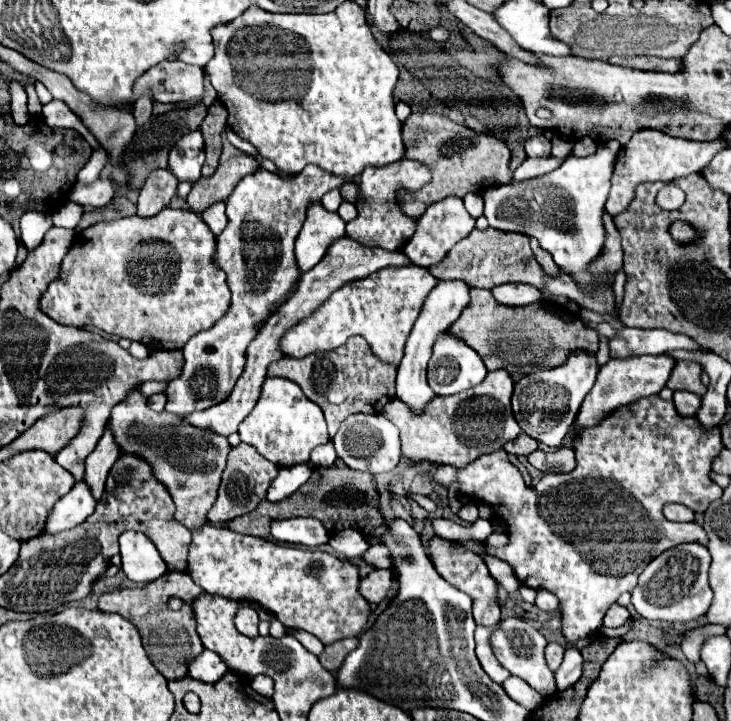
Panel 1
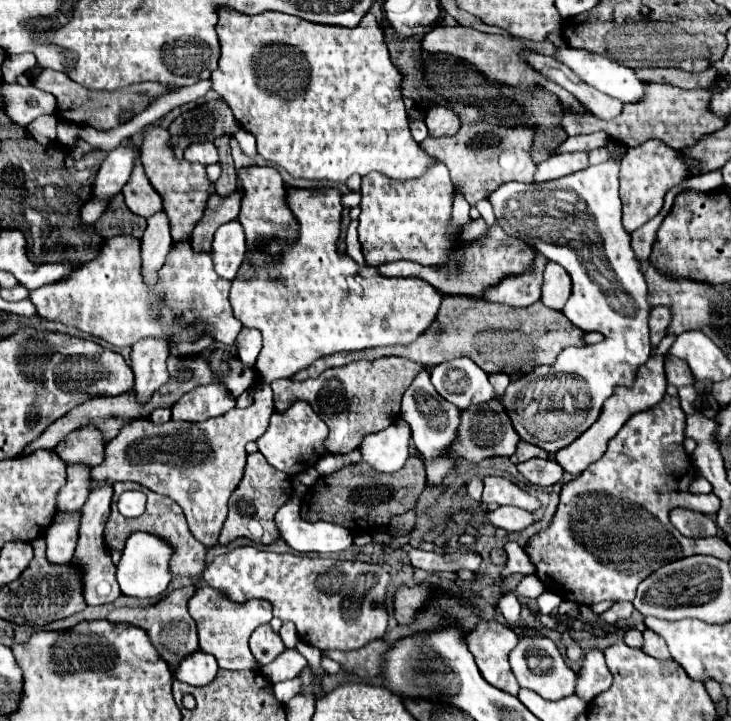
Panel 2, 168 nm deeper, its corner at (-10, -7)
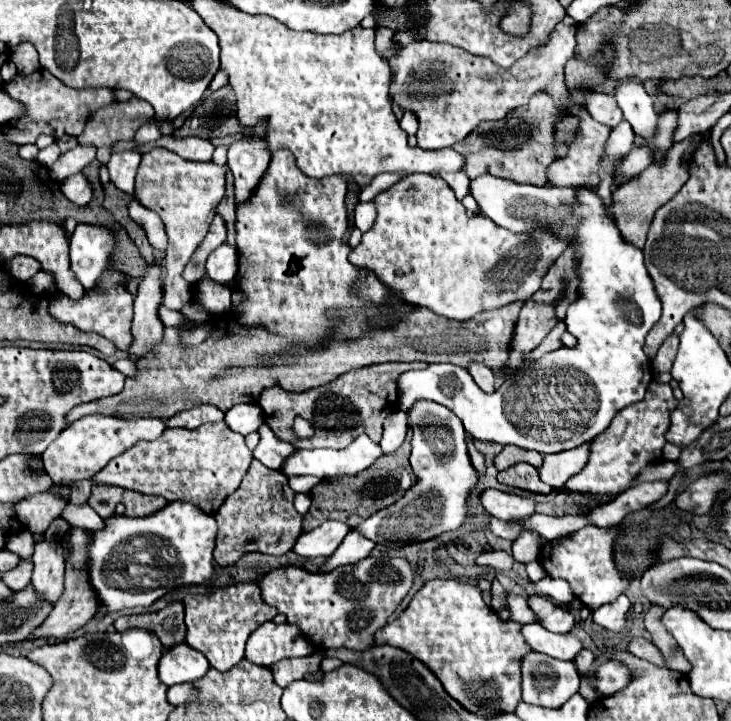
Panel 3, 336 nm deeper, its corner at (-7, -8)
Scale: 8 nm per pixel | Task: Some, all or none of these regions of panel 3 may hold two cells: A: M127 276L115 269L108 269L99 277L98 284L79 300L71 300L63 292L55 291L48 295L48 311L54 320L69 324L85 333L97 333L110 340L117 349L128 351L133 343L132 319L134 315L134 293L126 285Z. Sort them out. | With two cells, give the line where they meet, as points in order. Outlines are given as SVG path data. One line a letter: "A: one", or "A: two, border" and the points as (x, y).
A: one

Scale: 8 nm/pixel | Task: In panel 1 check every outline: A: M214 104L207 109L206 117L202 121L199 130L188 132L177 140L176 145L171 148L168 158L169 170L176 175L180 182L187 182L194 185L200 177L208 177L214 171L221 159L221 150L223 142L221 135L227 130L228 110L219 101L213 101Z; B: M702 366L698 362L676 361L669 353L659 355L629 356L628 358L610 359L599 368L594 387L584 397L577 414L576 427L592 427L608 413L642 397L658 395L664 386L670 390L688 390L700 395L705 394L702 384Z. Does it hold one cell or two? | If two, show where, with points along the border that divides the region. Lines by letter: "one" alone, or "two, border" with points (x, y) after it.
A: two, border (198, 131), (201, 133), (204, 144), (204, 163), (200, 168), (201, 176)
B: two, border (676, 361), (668, 376), (666, 385)

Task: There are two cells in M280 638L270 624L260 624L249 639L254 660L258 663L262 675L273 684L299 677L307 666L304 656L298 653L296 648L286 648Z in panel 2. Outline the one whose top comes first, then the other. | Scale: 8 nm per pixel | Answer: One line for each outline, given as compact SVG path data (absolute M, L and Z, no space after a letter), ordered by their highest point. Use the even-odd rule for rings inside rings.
M260 624L252 632L249 639L249 648L259 668L272 663L278 655L286 649L280 635L275 633L270 624Z
M286 648L272 663L261 667L260 670L266 679L275 684L299 677L306 666L306 659L301 653L298 653L296 648Z

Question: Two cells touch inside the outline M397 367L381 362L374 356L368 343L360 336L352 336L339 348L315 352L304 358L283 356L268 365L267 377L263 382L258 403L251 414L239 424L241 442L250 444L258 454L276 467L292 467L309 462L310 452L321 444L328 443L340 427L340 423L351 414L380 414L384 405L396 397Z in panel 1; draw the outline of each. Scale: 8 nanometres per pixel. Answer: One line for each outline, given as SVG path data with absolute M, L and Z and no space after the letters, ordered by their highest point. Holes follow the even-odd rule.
M357 335L335 350L315 352L299 359L283 356L268 365L267 377L293 380L309 400L320 405L331 439L336 435L340 423L351 414L380 414L384 405L396 397L397 367L378 360L366 340Z
M266 377L256 407L239 424L237 432L241 442L253 446L258 454L279 468L309 462L310 452L331 440L320 405L309 400L296 382L283 377Z

